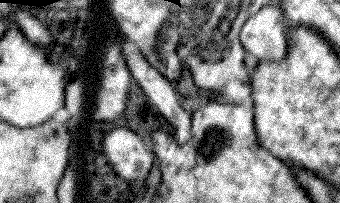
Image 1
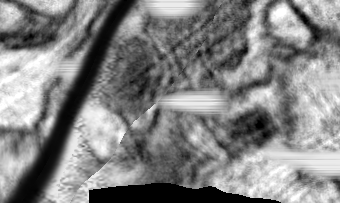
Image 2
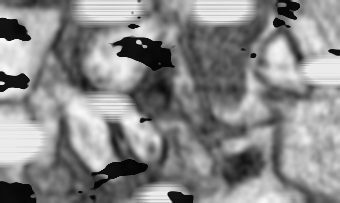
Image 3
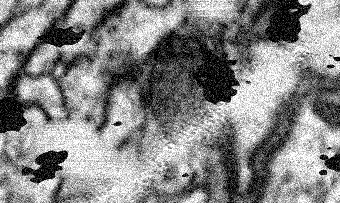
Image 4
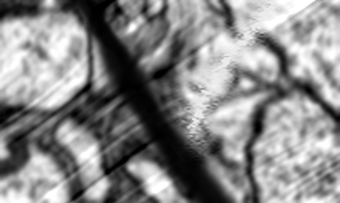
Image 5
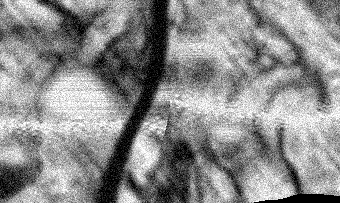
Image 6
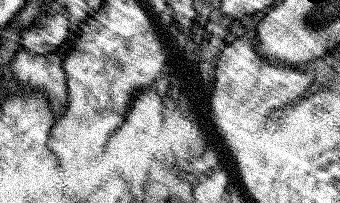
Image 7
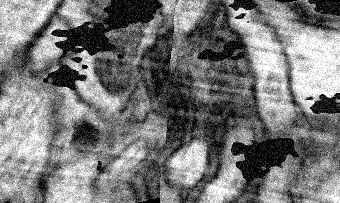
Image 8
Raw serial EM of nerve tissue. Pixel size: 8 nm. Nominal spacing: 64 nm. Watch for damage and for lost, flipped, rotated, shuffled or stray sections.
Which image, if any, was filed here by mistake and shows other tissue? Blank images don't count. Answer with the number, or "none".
none

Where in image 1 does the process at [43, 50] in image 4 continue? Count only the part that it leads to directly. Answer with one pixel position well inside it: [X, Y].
[264, 36]

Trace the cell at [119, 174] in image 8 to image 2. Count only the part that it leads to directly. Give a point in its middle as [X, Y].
[197, 134]

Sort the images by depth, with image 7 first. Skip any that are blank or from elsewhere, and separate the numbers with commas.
7, 4, 6, 5, 8, 2, 3, 1

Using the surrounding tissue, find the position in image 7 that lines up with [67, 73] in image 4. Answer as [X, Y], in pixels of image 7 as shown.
[79, 59]

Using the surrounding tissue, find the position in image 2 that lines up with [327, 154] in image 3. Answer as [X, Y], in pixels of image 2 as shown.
[338, 127]

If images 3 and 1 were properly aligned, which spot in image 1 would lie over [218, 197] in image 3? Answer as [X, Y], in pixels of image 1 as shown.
[198, 173]

